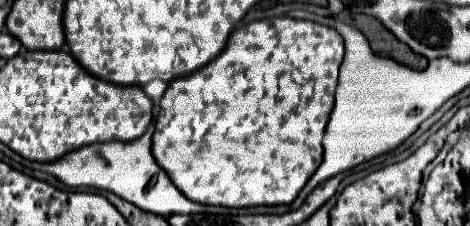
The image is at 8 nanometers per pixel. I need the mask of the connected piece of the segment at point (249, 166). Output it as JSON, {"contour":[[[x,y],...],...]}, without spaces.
{"contour":[[[274,18],[236,28],[216,60],[168,84],[152,136],[156,162],[168,172],[176,188],[198,204],[230,208],[290,204],[322,162],[322,136],[334,106],[342,58],[342,36],[316,22]]]}

